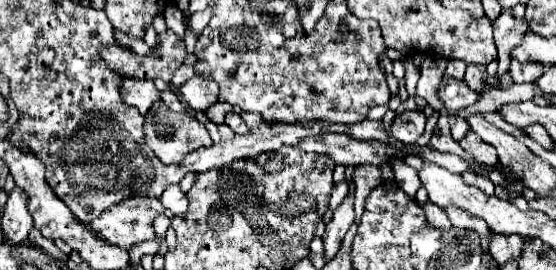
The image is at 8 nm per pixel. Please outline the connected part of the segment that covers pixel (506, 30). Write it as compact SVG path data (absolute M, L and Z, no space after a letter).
M509 16L509 22L501 22L495 20L493 22L493 34L495 34L495 44L497 44L497 52L499 52L499 70L495 74L495 78L499 80L505 72L509 72L509 64L511 64L511 48L517 46L521 42L521 38L525 36L527 30L527 22L525 20L517 20L513 16Z

